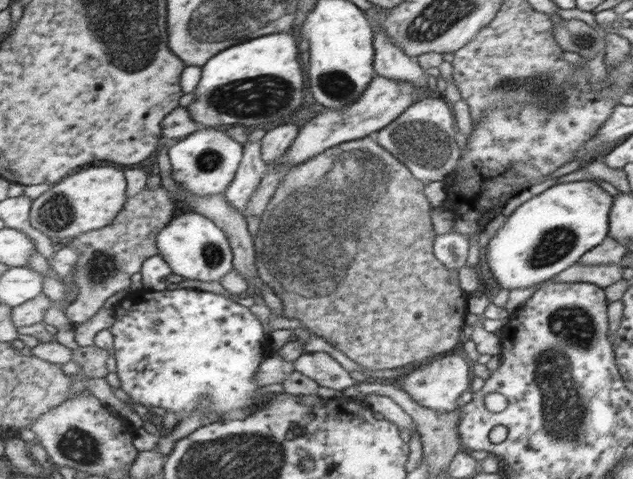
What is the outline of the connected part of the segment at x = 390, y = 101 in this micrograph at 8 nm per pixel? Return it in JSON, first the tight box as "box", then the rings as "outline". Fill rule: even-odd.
{"box":[267,75,418,168],"outline":[[[376,75],[376,78],[372,78],[370,85],[364,90],[364,93],[360,94],[356,102],[338,110],[326,108],[310,118],[300,127],[291,145],[282,153],[282,157],[274,159],[267,168],[274,168],[278,164],[286,164],[288,168],[299,166],[308,158],[313,158],[316,154],[322,153],[323,150],[348,141],[358,141],[378,132],[380,128],[390,125],[399,114],[408,109],[408,106],[418,101],[416,92],[418,92],[418,88],[412,86],[412,84]]]}

